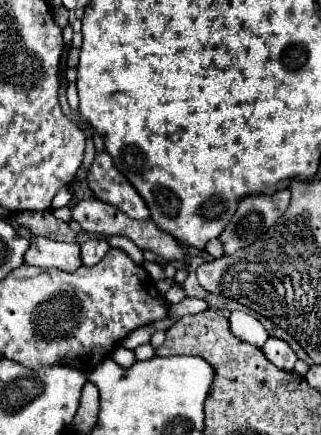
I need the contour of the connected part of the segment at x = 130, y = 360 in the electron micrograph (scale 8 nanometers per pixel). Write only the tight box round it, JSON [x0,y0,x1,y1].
[112,345,136,367]

